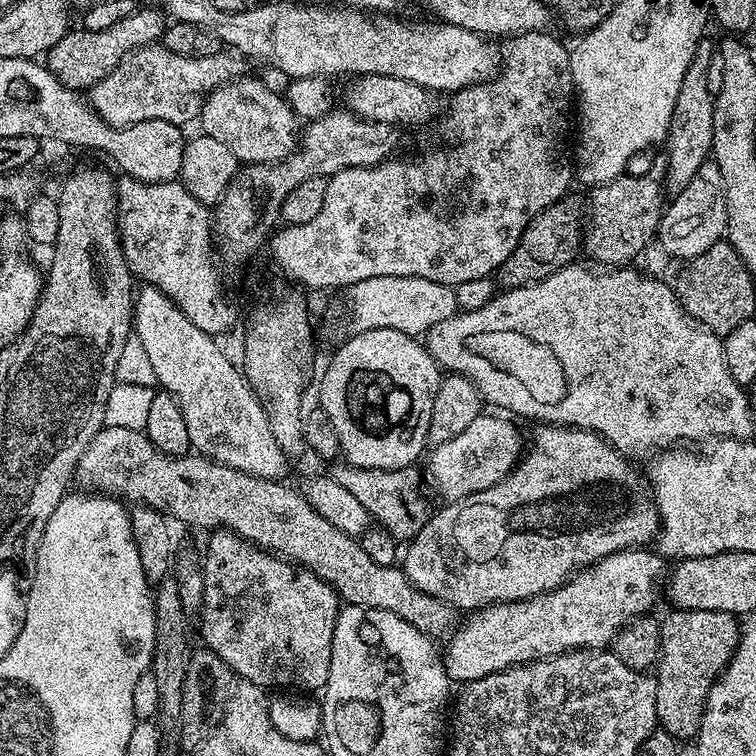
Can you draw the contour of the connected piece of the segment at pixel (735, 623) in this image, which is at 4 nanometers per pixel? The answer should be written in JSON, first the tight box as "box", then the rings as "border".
{"box":[655,610,741,742],"border":[[[722,610],[670,611],[660,623],[660,656],[655,665],[656,719],[678,742],[695,741],[714,682],[726,670],[740,641],[741,621]]]}

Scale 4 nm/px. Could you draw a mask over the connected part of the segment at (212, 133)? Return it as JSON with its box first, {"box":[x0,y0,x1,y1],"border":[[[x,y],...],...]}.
{"box":[199,74,298,166],"border":[[[247,74],[220,85],[204,99],[199,124],[203,135],[214,138],[214,142],[222,142],[222,146],[226,146],[226,150],[244,166],[279,164],[296,151],[298,143],[298,117],[287,99]]]}

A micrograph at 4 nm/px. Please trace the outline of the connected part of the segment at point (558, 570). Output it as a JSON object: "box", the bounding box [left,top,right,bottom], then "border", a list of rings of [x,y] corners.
{"box":[402,422,660,610],"border":[[[547,422],[537,428],[520,463],[502,482],[490,486],[490,490],[471,492],[466,498],[445,503],[444,509],[433,511],[422,530],[411,537],[402,567],[418,590],[457,610],[529,600],[560,588],[577,572],[610,554],[651,545],[659,536],[660,515],[645,477],[639,476],[599,432]]]}

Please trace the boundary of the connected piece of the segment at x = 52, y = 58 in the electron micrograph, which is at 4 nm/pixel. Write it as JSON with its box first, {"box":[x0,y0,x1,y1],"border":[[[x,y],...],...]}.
{"box":[46,6,165,94],"border":[[[145,6],[130,14],[130,18],[122,18],[122,22],[110,26],[110,30],[70,30],[46,53],[46,67],[58,82],[62,82],[62,86],[72,89],[77,94],[83,93],[85,90],[91,90],[98,82],[102,82],[102,78],[106,78],[110,70],[114,70],[137,48],[155,45],[163,37],[165,27],[165,13],[159,8]]]}

